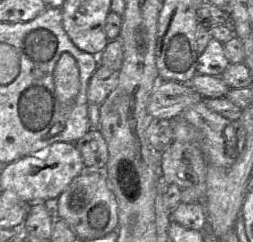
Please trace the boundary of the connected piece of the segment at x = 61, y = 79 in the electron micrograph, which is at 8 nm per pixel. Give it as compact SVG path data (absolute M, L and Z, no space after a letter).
M62 53L53 71L57 100L62 105L73 106L80 88L79 68L69 53Z

